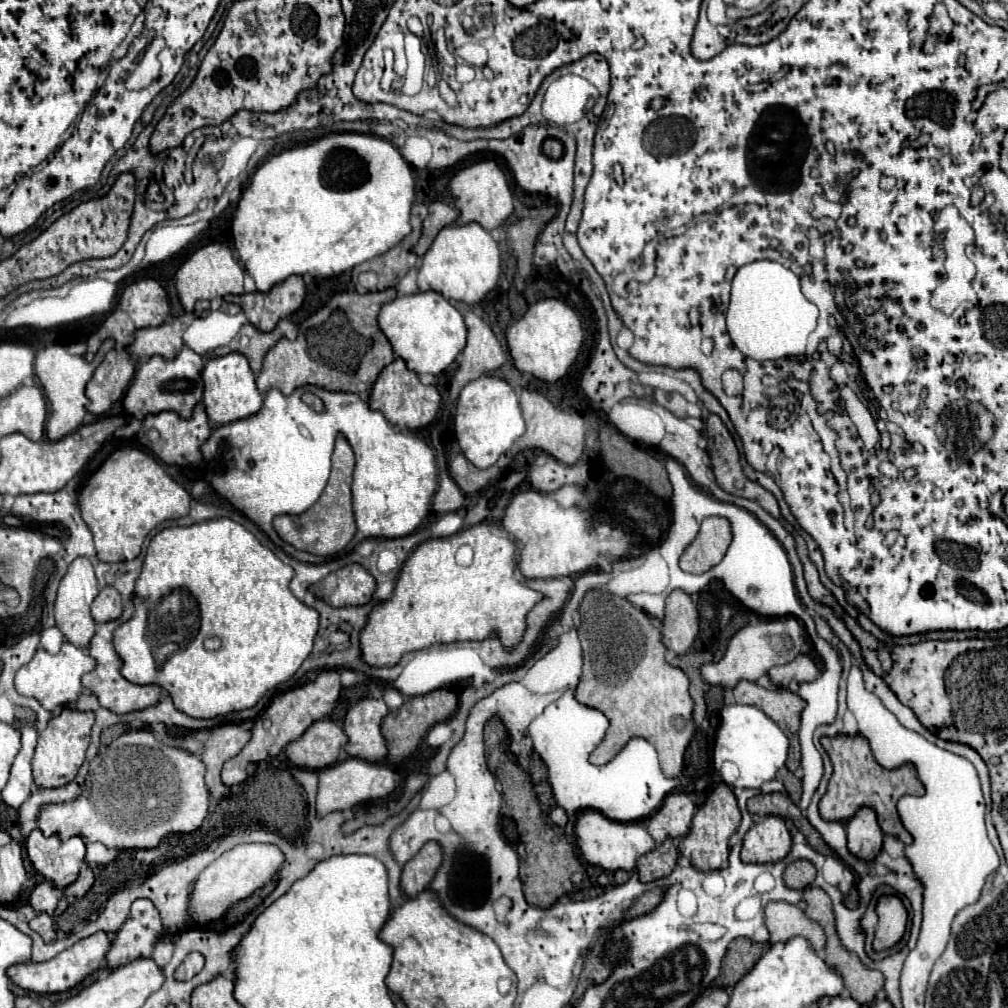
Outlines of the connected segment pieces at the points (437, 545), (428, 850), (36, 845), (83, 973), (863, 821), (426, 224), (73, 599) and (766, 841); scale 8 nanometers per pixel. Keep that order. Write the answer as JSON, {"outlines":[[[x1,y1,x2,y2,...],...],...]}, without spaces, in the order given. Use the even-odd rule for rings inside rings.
{"outlines":[[[487,523,473,525,451,537,423,541,401,567,393,597,373,607,369,621,359,639,363,661,373,667,393,667,409,651,419,651,439,643,483,641,491,635,497,635,501,639,505,651,511,651,515,645,521,643,527,631,527,623,525,623,527,613,543,599,543,593,523,583,523,577,517,571,515,551,517,551,517,543,509,537,499,537,497,533,493,533],[461,545,471,545,475,551,475,559,469,567,461,567,455,563,455,551]],[[427,843,423,845,423,849,419,849,419,853,407,861,403,865,403,873,401,873,401,891,407,897,415,897,417,893,425,891,433,879,433,875,437,873,439,865,441,865,441,847,437,843]],[[35,829,27,837,25,847,35,869,51,879,59,889,77,881,85,863,85,841,79,835,61,841,59,835,45,837,41,829]],[[93,933,91,937,85,937,85,939,79,939,75,945,71,945,69,949,61,951,57,957,49,959,49,961,43,961,43,963,19,963,19,965,13,965,9,969,9,979,27,989,27,991,35,991,35,993,57,993,57,991,67,991,71,987,75,987,77,983,81,983,89,973,93,973,101,961,105,959,107,951,111,947,111,939,107,933]],[[861,807,849,821,847,821,847,839,849,851,863,859,873,861,881,851,883,831,877,823,877,813,871,807]],[[439,201,431,203,429,205,429,215,423,219,423,235,417,241,417,245,413,247,413,251,417,255,423,255,431,247,431,241,437,237,437,233,443,227,455,223,455,219,457,219,457,211,453,207,449,207,445,203,439,203]],[[77,557,65,577,61,579,59,583,59,591,57,591,57,601,55,601,55,621,57,621,57,627,61,629,61,633,65,635,65,639,69,643,73,643,75,647,87,647,93,633,95,633,95,621,91,617,91,601,97,597,99,589,97,589,97,579,95,579,95,573,93,573,93,565,87,557]],[[769,815,755,823,745,839,741,859,745,863,775,863,791,851,791,835,781,817]]]}

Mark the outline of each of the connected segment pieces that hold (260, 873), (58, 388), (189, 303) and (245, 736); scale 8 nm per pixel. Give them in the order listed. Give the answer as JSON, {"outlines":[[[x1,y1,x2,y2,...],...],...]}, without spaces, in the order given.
{"outlines":[[[243,843,225,851,205,871,201,871,201,875,195,881,195,891,189,901,193,921,205,925,207,921,219,919,239,899,245,899,253,891,263,887,279,871,283,861,285,861,283,851,271,843]],[[49,345,37,353,35,375,43,387,43,393,49,401,49,409,51,409,49,417,47,417,47,425,45,425,47,439,51,439,51,441,61,439,83,423,83,417,85,417,87,405,89,405,89,399,85,395,85,385,91,379,93,371,95,371,93,363,87,363,85,357,69,355,63,345]],[[211,243,201,247,197,253,191,255,189,261,185,261,177,275,177,293,179,293,179,301,185,307,187,313,193,311,195,301,199,299,213,299,213,297,223,297,223,295,241,295,243,293,243,269,239,267,239,263,233,259,233,253,227,245,223,243]],[[233,723,213,729,209,739,205,741,205,751,203,751,203,763,207,769,205,781,215,797,223,797,229,793,229,787,221,783,221,775,219,775,223,763,235,757,247,745,249,739,251,739,249,725]]]}

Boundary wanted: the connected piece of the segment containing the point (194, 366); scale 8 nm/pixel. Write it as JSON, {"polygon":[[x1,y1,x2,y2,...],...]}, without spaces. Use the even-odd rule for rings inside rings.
{"polygon":[[183,347,181,353,171,361,165,361,161,357,147,359,135,371,131,387,129,387,129,391,123,399,123,405,125,405,127,413,137,417,137,419,145,419,145,415,161,413,161,411,175,411,181,417,191,417,193,407,203,397,201,369,203,369,201,355,197,355,193,349,187,349,187,347]]}

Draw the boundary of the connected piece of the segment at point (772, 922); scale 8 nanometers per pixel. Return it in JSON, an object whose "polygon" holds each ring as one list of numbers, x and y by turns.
{"polygon":[[773,901,765,905,765,923,771,933,771,943,789,941,791,937,805,937,815,951,823,951,825,933,817,921,811,921,805,911,793,903]]}

